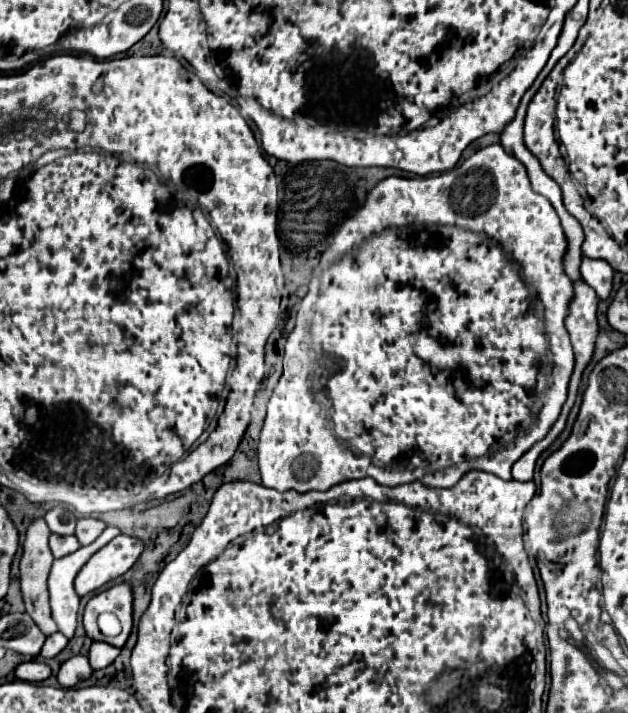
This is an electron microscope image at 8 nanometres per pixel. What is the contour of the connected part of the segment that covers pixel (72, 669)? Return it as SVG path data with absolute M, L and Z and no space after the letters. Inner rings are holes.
M72 656L70 660L66 660L66 662L60 666L60 670L58 670L58 674L56 674L56 680L58 680L58 684L64 686L64 688L72 688L72 686L78 684L80 680L90 678L90 674L92 674L92 668L90 668L90 664L88 664L88 658L86 658L86 656Z

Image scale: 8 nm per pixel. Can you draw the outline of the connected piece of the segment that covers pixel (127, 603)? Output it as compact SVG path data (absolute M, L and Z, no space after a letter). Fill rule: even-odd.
M126 582L110 586L108 590L102 590L88 600L84 608L84 630L86 630L86 636L92 638L94 642L108 640L108 644L116 648L122 648L126 644L128 634L132 630L132 590ZM100 612L114 612L118 616L118 620L122 622L122 632L118 636L106 638L100 634L96 626L96 616Z

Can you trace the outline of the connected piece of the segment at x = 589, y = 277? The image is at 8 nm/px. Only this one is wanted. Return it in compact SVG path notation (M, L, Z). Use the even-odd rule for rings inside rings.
M582 256L580 262L580 274L584 278L586 284L590 284L598 298L606 300L610 296L610 288L612 288L612 266L606 264L606 260L594 260L588 256Z

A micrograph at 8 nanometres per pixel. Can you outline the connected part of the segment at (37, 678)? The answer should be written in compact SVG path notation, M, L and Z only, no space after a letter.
M22 662L14 668L14 676L24 682L42 682L50 674L52 674L52 670L44 662Z

